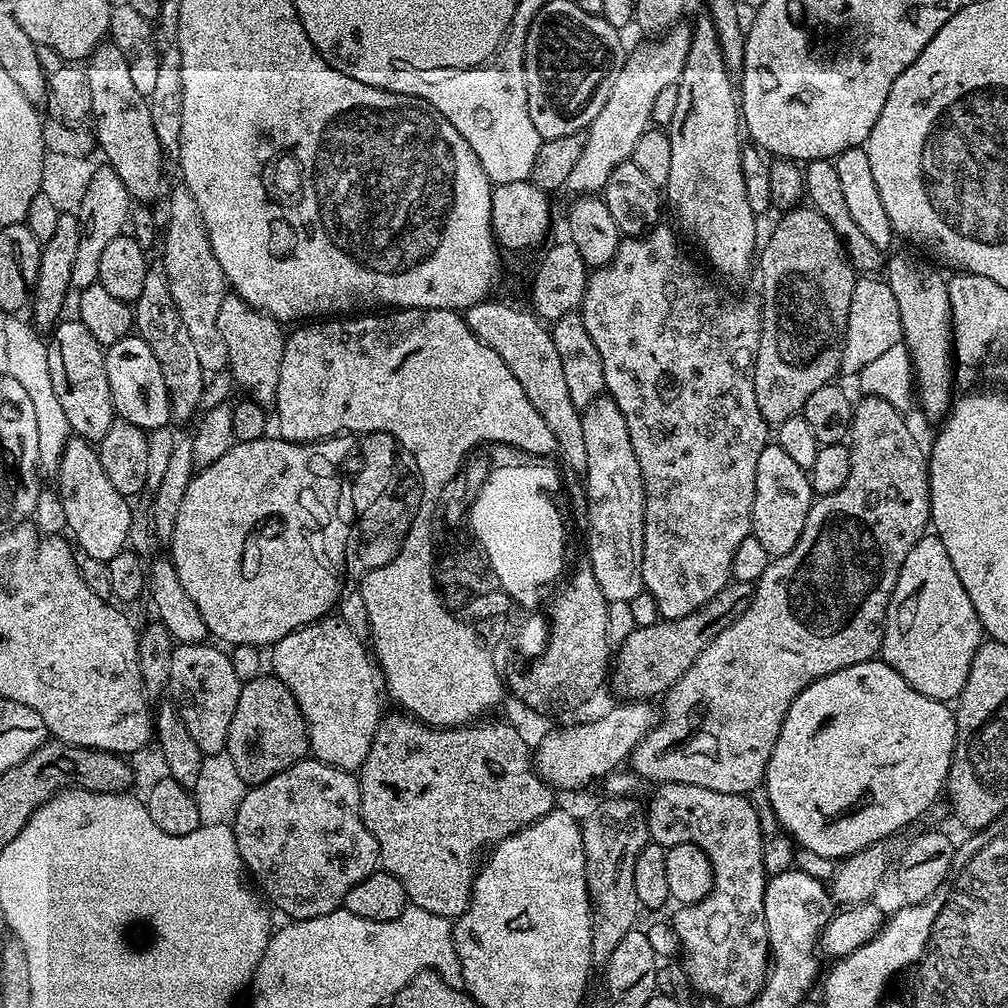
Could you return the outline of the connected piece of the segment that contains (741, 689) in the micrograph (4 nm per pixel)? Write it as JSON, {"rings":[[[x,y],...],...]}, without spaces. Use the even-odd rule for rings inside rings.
{"rings":[[[865,395],[864,400],[855,401],[856,409],[852,419],[852,430],[850,433],[850,474],[846,482],[838,490],[830,494],[813,499],[812,509],[806,518],[806,526],[802,526],[802,538],[790,550],[790,554],[777,556],[769,559],[766,570],[762,578],[756,581],[752,594],[750,606],[741,616],[678,678],[678,682],[669,688],[663,697],[664,712],[659,713],[658,722],[644,735],[642,742],[638,742],[632,750],[630,757],[631,771],[635,772],[641,781],[653,780],[653,785],[661,784],[693,784],[694,786],[706,786],[706,790],[718,790],[718,794],[738,794],[743,796],[751,794],[756,788],[764,783],[764,775],[770,762],[770,754],[774,754],[774,742],[778,742],[778,734],[782,730],[782,722],[798,694],[806,690],[818,678],[826,678],[826,674],[834,674],[838,670],[846,670],[846,666],[861,664],[873,659],[880,651],[880,643],[884,637],[884,623],[886,622],[886,610],[892,597],[894,586],[898,582],[898,574],[902,570],[902,562],[906,562],[906,554],[914,550],[914,546],[929,531],[932,518],[932,507],[930,506],[930,482],[928,481],[928,456],[920,449],[920,444],[916,441],[916,436],[912,433],[910,425],[904,421],[905,413],[901,409],[890,406],[877,396]]]}

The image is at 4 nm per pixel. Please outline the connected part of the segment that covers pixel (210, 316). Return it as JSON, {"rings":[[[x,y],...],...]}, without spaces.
{"rings":[[[168,196],[170,200],[170,222],[162,232],[162,261],[165,266],[165,278],[169,282],[170,294],[181,314],[186,329],[194,342],[199,365],[206,374],[225,371],[228,367],[228,355],[222,334],[218,334],[218,310],[222,298],[226,295],[226,281],[218,258],[210,246],[204,224],[200,220],[198,204],[192,196]]]}

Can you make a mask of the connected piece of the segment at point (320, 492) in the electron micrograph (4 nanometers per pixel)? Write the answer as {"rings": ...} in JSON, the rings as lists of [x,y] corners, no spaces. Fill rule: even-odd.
{"rings":[[[385,432],[341,434],[330,436],[326,440],[314,440],[310,444],[281,440],[279,435],[266,434],[261,440],[233,444],[230,450],[226,450],[226,454],[222,454],[222,458],[218,458],[210,466],[199,469],[193,475],[192,481],[186,486],[186,495],[182,498],[182,506],[178,506],[178,518],[172,527],[170,559],[178,570],[178,582],[182,582],[182,590],[190,594],[190,602],[198,606],[198,614],[202,616],[207,631],[212,636],[216,635],[217,641],[225,640],[220,642],[228,646],[271,646],[286,638],[286,634],[313,624],[315,620],[321,620],[337,607],[342,595],[340,579],[346,576],[344,555],[348,540],[354,535],[354,525],[366,510],[366,506],[370,506],[370,502],[389,491],[388,483],[392,480],[392,451],[397,451],[397,448],[396,441]]]}

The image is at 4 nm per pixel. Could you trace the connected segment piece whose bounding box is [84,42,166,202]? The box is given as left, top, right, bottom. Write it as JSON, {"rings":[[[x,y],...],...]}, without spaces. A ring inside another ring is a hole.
{"rings":[[[101,42],[96,49],[93,50],[91,56],[86,61],[86,67],[84,68],[86,79],[90,84],[90,98],[93,99],[92,111],[90,115],[91,122],[96,123],[94,127],[95,143],[98,145],[99,151],[104,151],[107,167],[114,170],[114,174],[118,174],[118,178],[122,178],[122,186],[126,186],[129,197],[136,202],[152,202],[161,195],[160,183],[164,180],[164,164],[165,155],[158,146],[158,136],[154,134],[154,122],[150,122],[150,110],[148,109],[148,97],[138,94],[137,88],[134,86],[134,82],[130,79],[130,70],[126,67],[126,58],[122,54],[122,50],[118,50],[118,46],[111,42]]]}

